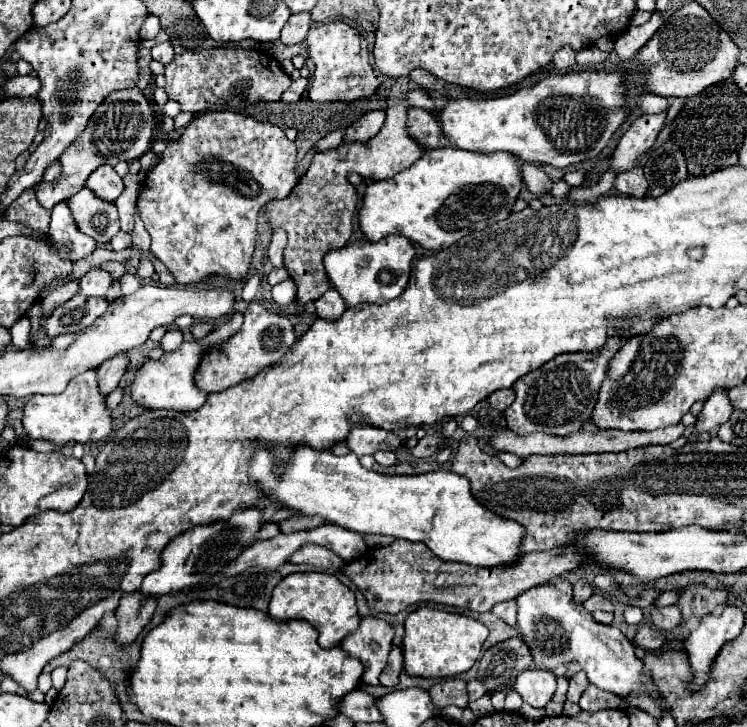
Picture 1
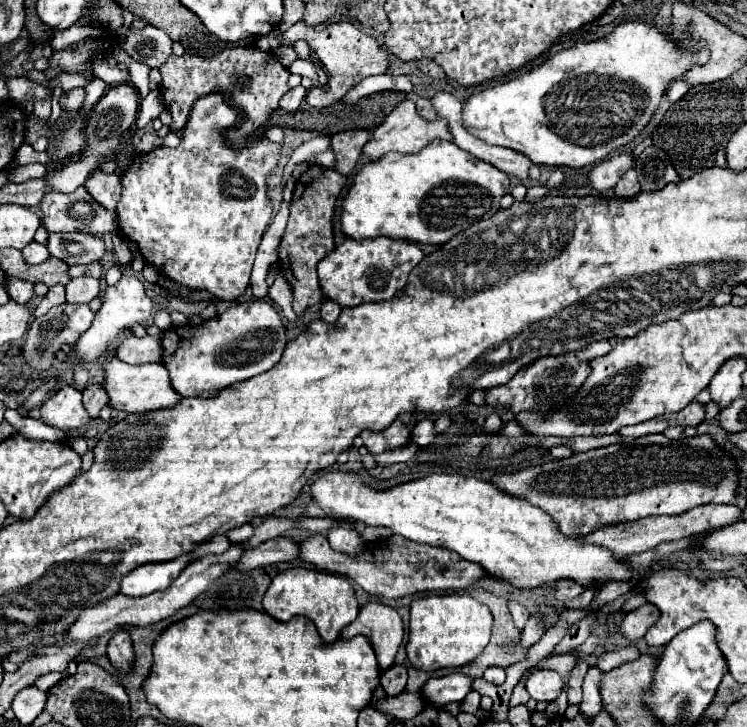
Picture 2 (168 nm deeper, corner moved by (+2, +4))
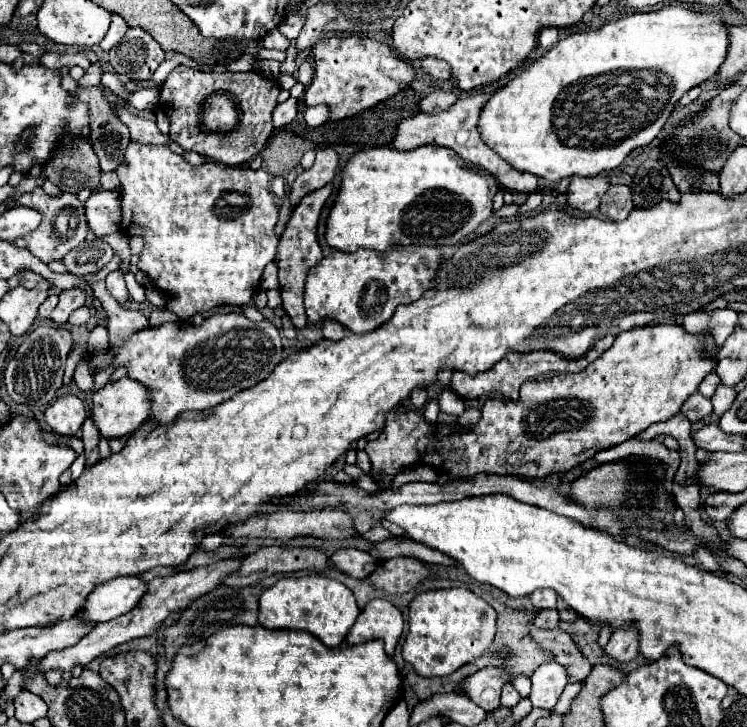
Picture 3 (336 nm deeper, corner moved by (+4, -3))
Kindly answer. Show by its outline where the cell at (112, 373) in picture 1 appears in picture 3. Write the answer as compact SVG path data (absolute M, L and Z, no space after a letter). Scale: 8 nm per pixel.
M90 416L82 424L82 440L84 440L84 452L86 452L86 466L92 466L92 464L96 464L100 460L98 438L100 438L100 432L98 432L92 416Z

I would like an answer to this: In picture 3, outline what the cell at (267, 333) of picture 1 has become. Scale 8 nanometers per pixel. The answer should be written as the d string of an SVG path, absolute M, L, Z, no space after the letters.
M218 312L200 326L168 322L140 330L132 334L118 354L112 354L110 350L92 354L90 370L98 372L110 362L114 362L114 366L128 366L128 376L150 390L150 420L166 424L184 410L206 410L240 390L256 386L282 360L282 350L280 332L268 318L252 322L238 312Z

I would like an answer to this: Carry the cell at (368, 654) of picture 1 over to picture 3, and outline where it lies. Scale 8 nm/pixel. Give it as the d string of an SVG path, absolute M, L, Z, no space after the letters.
M374 598L360 612L354 628L348 632L348 644L362 644L368 640L382 640L386 654L392 656L402 634L402 614L388 600Z

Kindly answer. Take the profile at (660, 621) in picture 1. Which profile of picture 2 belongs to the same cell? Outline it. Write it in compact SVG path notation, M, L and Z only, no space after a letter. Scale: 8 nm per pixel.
M644 603L640 605L638 609L634 609L632 613L628 613L624 617L624 621L620 623L620 633L630 639L630 641L636 641L640 637L646 635L646 631L658 621L658 607L656 605L650 605L650 603Z

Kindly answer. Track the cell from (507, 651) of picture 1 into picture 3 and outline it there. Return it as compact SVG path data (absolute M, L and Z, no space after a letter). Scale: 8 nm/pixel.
M538 610L536 618L534 618L534 626L542 628L542 630L550 630L558 626L558 610Z

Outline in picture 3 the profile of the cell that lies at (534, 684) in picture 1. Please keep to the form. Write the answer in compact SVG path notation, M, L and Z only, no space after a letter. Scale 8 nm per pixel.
M550 660L542 664L532 676L532 692L530 692L530 702L534 708L548 708L552 710L568 684L566 680L566 668L560 666L558 662Z

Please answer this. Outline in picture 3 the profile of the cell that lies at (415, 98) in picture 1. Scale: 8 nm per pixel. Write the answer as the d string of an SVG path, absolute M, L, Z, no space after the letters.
M328 106L306 108L304 118L306 118L306 124L308 124L308 126L320 126L320 124L324 124L324 122L330 120L330 110L328 110Z

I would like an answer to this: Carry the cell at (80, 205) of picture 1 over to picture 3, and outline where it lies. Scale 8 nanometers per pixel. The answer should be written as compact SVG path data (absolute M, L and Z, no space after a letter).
M36 186L32 192L24 194L18 204L34 208L42 214L42 222L40 226L26 238L18 240L16 246L24 246L28 248L36 258L40 258L42 262L50 262L50 260L60 260L68 250L78 248L86 234L90 232L86 216L84 216L84 202L78 198L78 194L70 194L70 192L62 192L60 196L48 196L44 194L44 190L40 186Z

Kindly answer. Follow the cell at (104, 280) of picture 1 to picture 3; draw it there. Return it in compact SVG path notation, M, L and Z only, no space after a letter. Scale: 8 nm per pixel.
M76 286L76 288L70 288L70 290L62 290L60 292L60 302L58 306L54 308L54 312L50 314L50 320L56 324L56 326L64 326L68 322L68 316L86 304L86 290L84 286Z

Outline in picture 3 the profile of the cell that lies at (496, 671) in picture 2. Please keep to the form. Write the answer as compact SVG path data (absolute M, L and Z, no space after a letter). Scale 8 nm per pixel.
M504 684L504 688L502 688L502 706L516 706L518 704L518 700L520 700L520 694L514 690L514 686L512 684Z

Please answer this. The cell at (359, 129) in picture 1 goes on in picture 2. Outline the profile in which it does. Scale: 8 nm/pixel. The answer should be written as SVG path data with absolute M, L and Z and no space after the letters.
M364 129L344 131L344 133L332 135L330 137L330 149L336 155L334 169L342 175L348 175L354 169L366 141L368 141L368 131L364 131Z

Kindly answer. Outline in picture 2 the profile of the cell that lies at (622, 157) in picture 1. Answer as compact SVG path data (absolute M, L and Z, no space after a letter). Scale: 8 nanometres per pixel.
M620 153L620 155L606 159L606 161L600 161L588 173L590 187L596 191L608 191L618 183L618 179L628 169L632 169L632 155L628 155L628 153Z

